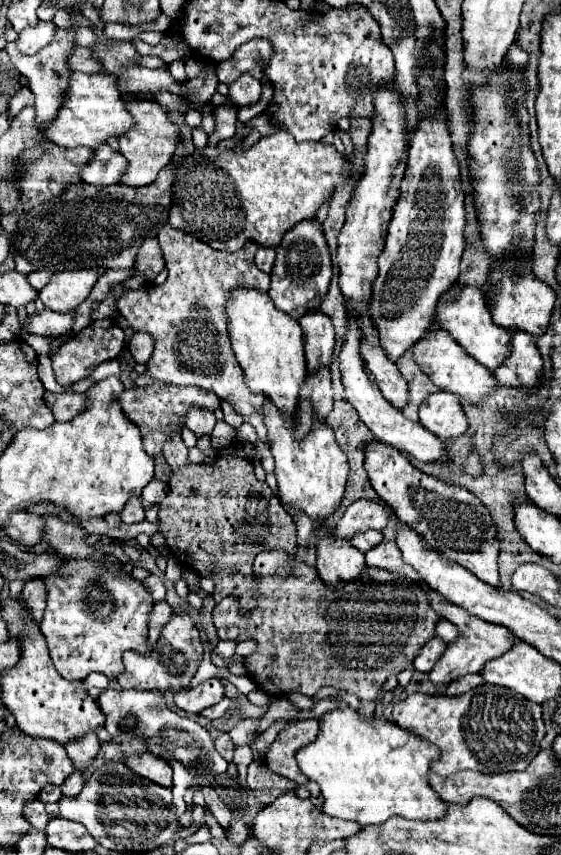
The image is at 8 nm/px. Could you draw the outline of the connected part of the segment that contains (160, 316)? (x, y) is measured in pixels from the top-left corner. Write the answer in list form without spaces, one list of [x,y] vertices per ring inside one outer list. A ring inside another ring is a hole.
[[[162,226],[160,234],[158,234],[158,242],[160,248],[166,256],[166,269],[168,278],[162,286],[154,286],[154,284],[144,284],[140,290],[126,290],[120,298],[118,298],[118,310],[120,314],[128,320],[128,324],[134,330],[144,330],[148,334],[152,334],[154,338],[154,354],[148,360],[148,374],[160,382],[168,382],[174,386],[200,386],[204,390],[212,390],[220,400],[226,400],[234,406],[234,410],[238,414],[244,416],[244,422],[250,422],[260,440],[266,442],[266,428],[262,424],[262,412],[260,406],[264,404],[264,396],[262,394],[252,394],[252,390],[248,390],[246,382],[244,382],[244,372],[240,370],[232,346],[230,346],[230,338],[228,338],[228,330],[226,330],[226,312],[224,312],[224,304],[226,304],[226,294],[230,294],[236,286],[254,286],[258,290],[268,290],[270,288],[270,274],[264,274],[256,268],[254,264],[254,252],[258,248],[256,242],[246,242],[240,250],[236,252],[218,252],[212,250],[208,244],[200,242],[198,238],[178,232],[172,226]]]

